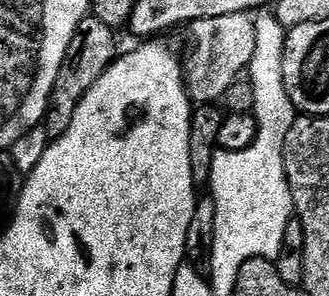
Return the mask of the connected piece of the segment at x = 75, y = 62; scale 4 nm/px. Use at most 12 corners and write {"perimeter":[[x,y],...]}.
{"perimeter":[[77,24],[41,123],[48,139],[73,124],[85,92],[119,57],[116,27]]}

